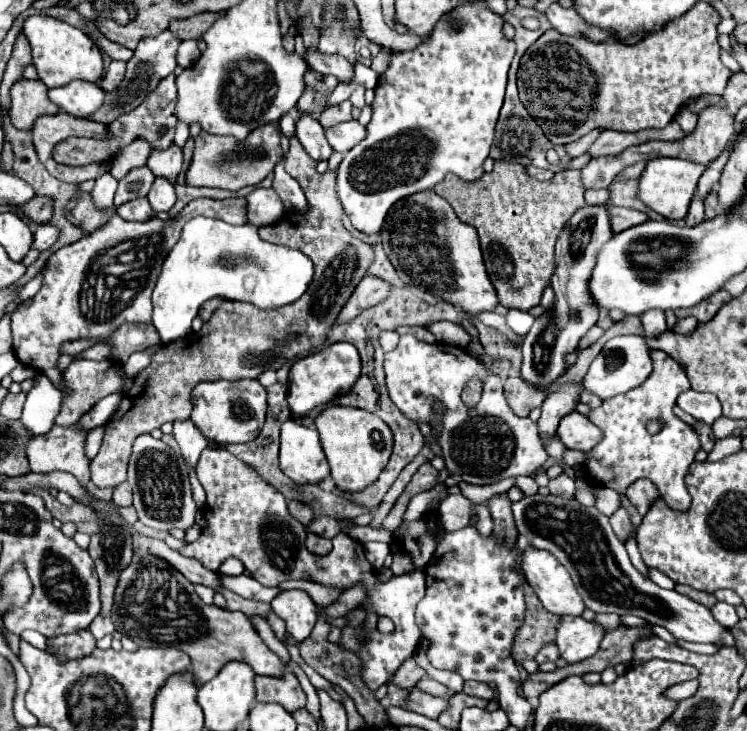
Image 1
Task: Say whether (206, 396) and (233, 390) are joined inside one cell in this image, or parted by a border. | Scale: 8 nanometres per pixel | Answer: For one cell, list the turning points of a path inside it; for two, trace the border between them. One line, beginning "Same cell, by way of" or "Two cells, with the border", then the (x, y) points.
Same cell, by way of (219, 394)

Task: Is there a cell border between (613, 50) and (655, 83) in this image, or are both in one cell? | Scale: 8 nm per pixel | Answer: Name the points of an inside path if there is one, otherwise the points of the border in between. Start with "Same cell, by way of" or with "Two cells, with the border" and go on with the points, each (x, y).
Same cell, by way of (647, 83)

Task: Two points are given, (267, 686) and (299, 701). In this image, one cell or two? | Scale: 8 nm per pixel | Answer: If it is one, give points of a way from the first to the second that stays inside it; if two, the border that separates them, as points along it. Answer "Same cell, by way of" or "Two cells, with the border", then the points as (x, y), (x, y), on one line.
Same cell, by way of (283, 688)

